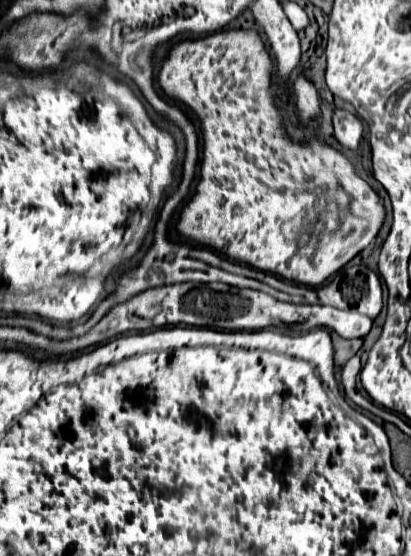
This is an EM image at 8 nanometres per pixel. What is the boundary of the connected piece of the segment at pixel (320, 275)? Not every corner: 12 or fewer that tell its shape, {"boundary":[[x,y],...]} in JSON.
{"boundary":[[257,32],[175,44],[201,120],[177,230],[319,286],[385,208],[349,158],[293,144]]}

